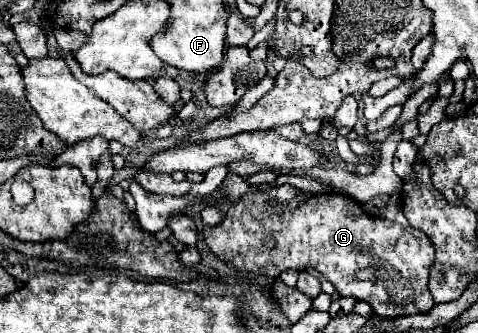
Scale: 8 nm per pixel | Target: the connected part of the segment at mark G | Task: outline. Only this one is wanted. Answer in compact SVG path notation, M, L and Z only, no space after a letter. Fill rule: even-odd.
M290 184L270 186L270 190L251 187L249 192L228 208L226 218L220 224L204 224L202 236L206 246L214 256L226 264L232 264L236 270L248 270L272 278L288 268L304 270L310 266L328 282L332 282L340 296L354 298L360 298L360 280L356 278L356 272L372 268L376 282L372 284L372 292L366 302L380 316L408 316L428 312L434 306L434 300L428 292L434 246L422 230L370 216L364 212L360 202L338 192L308 196L300 206L286 208L282 216L268 208L270 200L288 204L298 196L302 196L302 190ZM268 236L274 238L274 248L264 244Z

